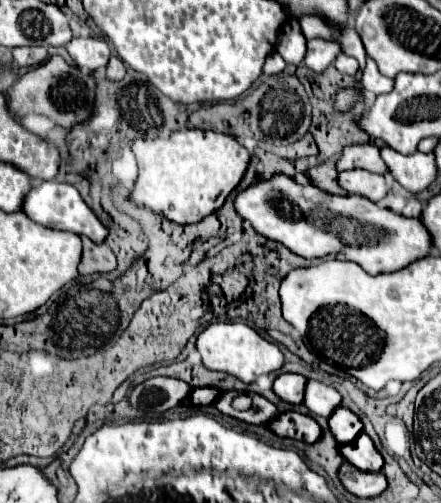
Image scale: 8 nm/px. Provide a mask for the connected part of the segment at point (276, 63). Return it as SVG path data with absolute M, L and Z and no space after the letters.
M270 54L264 64L264 74L280 74L286 68L286 62L280 54Z

